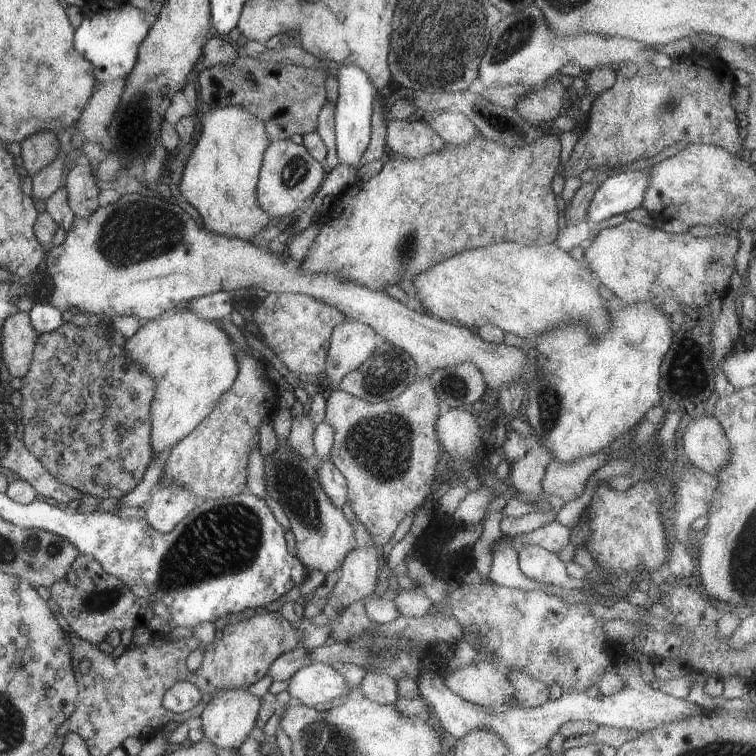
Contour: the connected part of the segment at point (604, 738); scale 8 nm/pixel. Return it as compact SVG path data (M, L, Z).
M601 725L595 732L581 735L574 735L563 739L562 749L566 751L571 747L580 747L589 743L603 743L613 748L621 746L624 742L635 738L638 735L636 729L624 729Z

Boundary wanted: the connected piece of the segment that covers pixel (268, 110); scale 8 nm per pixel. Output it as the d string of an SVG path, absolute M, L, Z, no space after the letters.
M240 51L237 57L225 64L201 68L197 78L201 102L208 104L210 109L230 106L245 109L263 122L264 131L271 142L315 130L317 112L326 99L325 63L319 58L318 66L314 69L286 64L286 60L266 60L250 57Z

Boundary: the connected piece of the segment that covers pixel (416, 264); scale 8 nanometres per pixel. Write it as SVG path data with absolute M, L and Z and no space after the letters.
M478 134L465 145L444 144L440 151L420 159L404 160L403 158L390 158L383 160L381 171L367 180L356 180L341 194L334 197L328 210L326 210L317 236L309 245L305 256L300 261L300 270L304 273L332 272L342 281L353 281L356 285L372 291L385 293L386 286L393 286L404 278L413 280L420 272L426 271L434 264L446 260L447 257L460 253L464 249L474 249L487 245L513 242L520 245L542 245L556 240L557 231L562 226L560 213L555 207L554 194L551 191L551 178L559 166L559 139L553 135L546 135L535 139L524 147L508 147Z

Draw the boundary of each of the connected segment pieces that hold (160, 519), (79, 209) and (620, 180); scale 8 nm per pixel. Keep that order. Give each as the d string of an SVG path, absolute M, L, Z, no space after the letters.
M171 484L165 485L155 488L150 495L143 506L144 518L157 532L168 533L198 502L196 496L187 489Z
M89 165L69 166L65 178L66 199L75 217L84 219L99 207L98 188Z
M647 169L624 171L609 176L595 189L585 220L590 227L615 214L626 213L642 204L648 185Z

